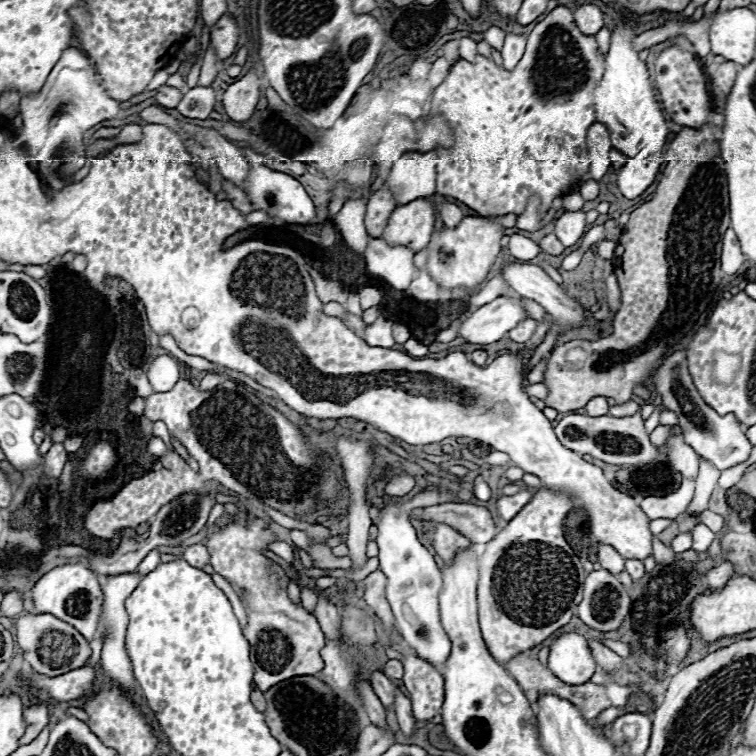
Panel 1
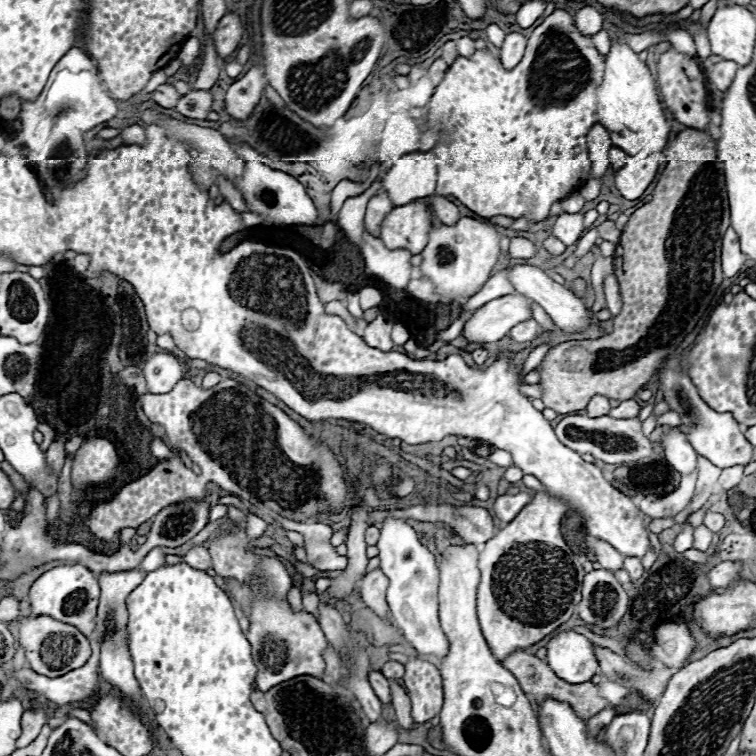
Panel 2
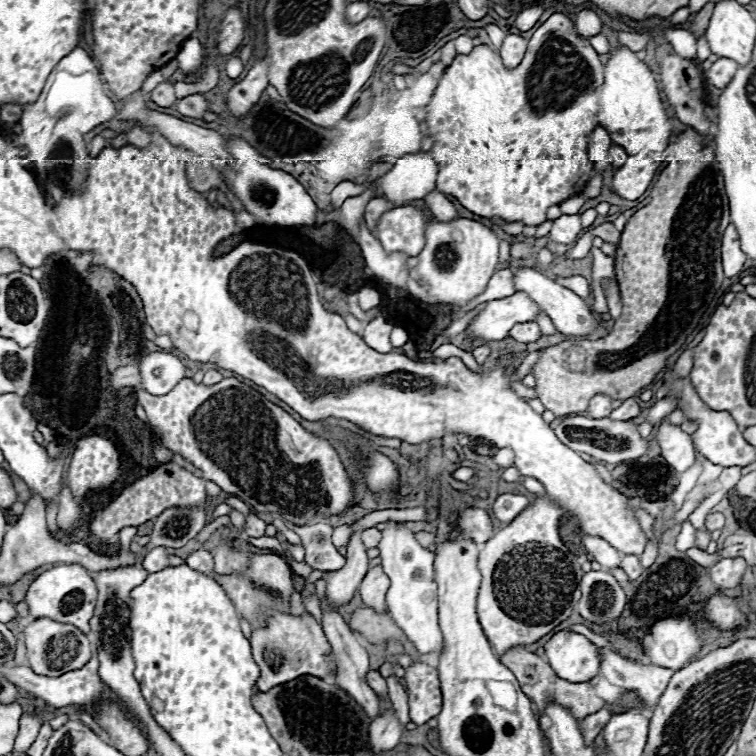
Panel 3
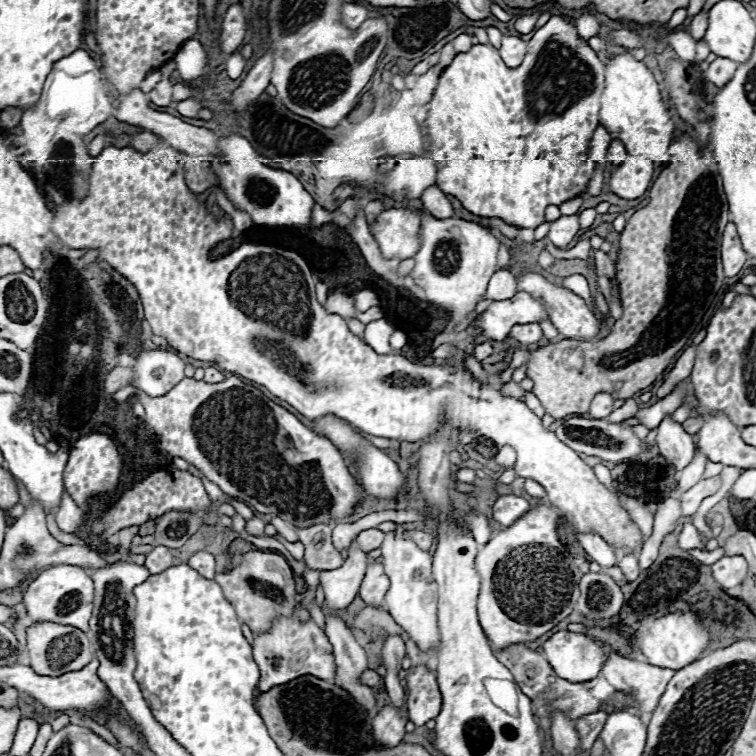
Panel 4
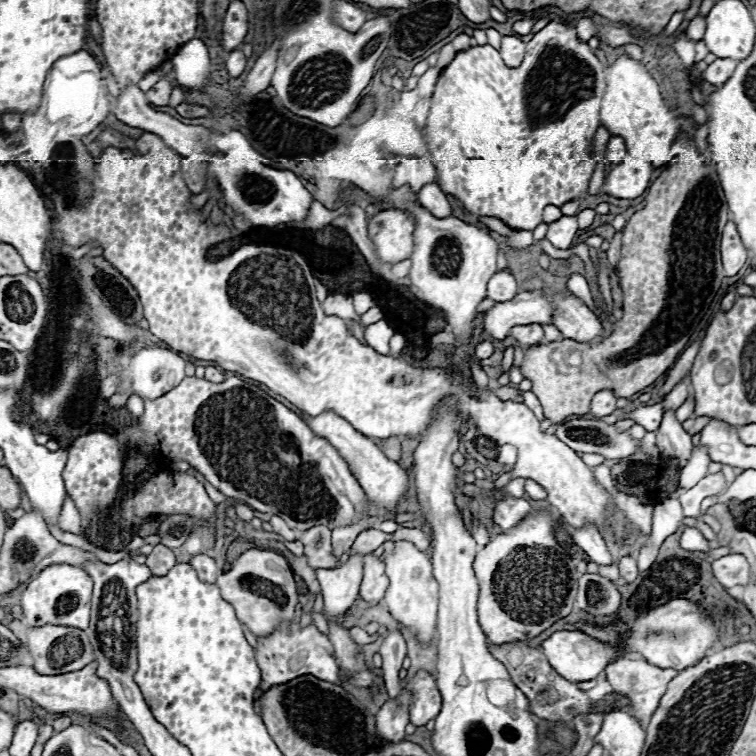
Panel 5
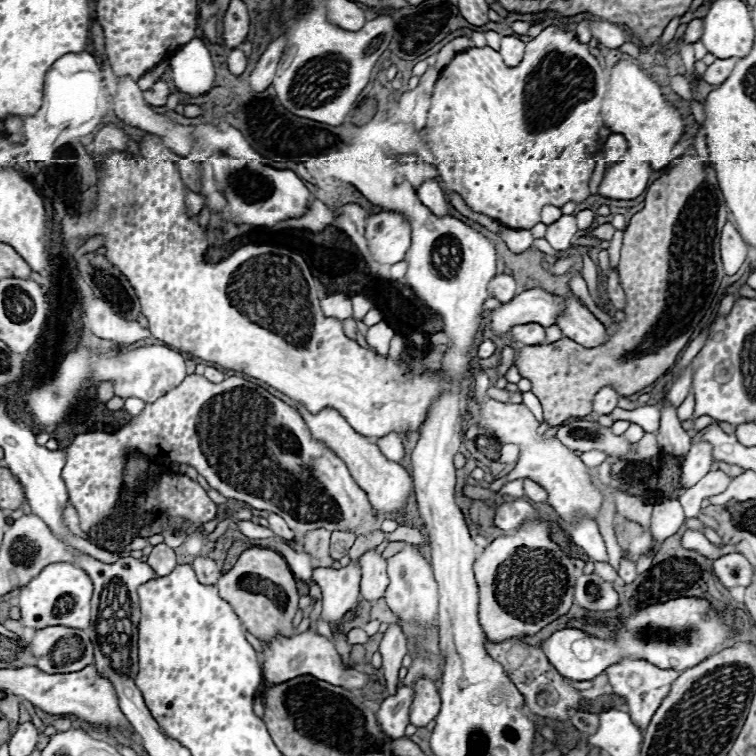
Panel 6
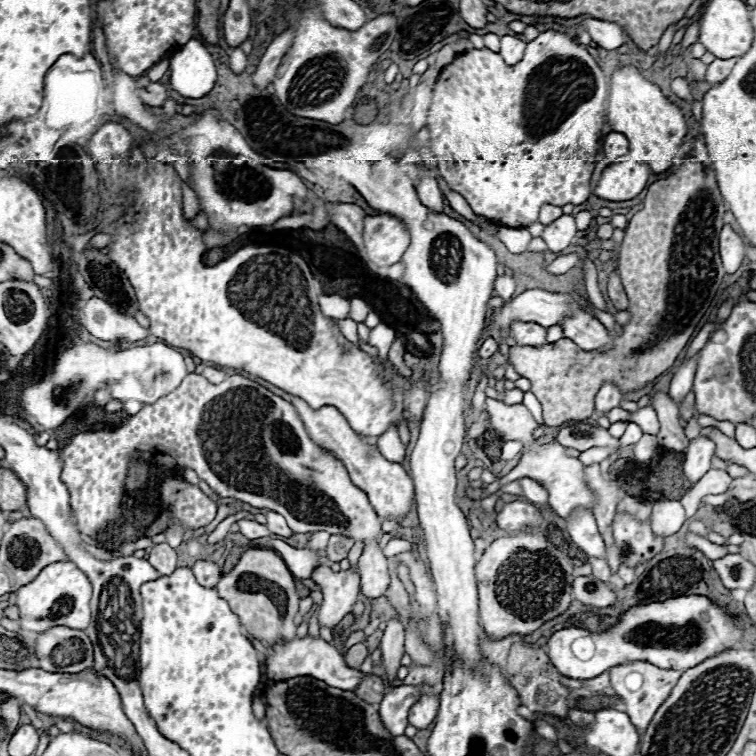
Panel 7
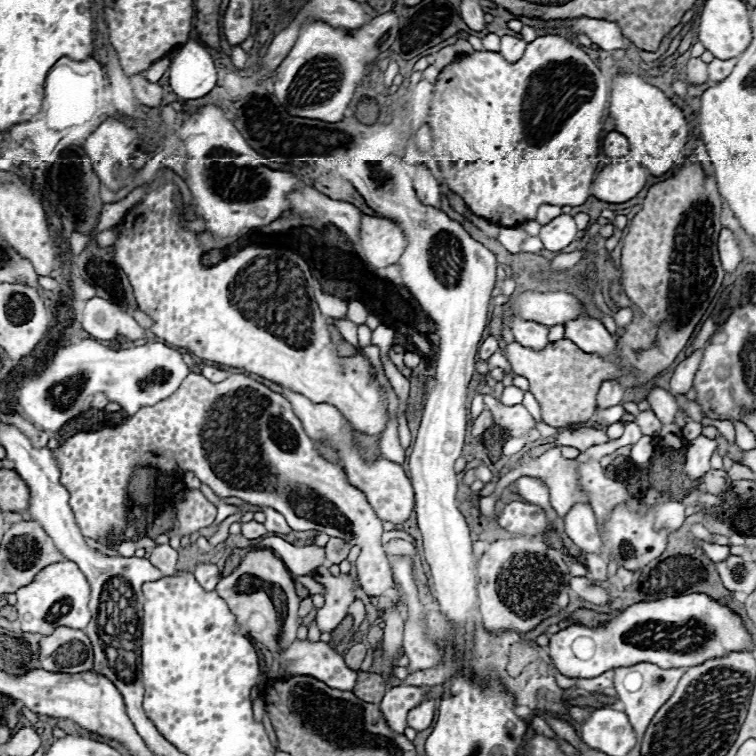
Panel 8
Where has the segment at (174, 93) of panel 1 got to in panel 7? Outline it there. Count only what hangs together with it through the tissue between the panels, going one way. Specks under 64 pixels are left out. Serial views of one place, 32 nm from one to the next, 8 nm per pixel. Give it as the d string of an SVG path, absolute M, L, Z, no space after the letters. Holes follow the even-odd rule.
M152 82L146 88L138 88L140 100L148 106L162 106L166 100L166 86L160 82Z

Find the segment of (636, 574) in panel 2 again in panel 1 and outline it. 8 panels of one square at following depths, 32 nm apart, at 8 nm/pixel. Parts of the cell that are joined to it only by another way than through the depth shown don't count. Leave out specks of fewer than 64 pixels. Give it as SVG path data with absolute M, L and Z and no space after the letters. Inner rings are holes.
M626 560L626 572L632 576L632 580L638 580L644 576L644 564L642 560Z

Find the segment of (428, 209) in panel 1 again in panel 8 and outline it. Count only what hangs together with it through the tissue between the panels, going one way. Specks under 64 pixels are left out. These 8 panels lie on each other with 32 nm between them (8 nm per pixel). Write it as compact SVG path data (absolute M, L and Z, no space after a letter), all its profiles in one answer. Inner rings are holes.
M362 214L360 246L370 266L384 268L398 262L400 254L404 252L406 238L392 220Z

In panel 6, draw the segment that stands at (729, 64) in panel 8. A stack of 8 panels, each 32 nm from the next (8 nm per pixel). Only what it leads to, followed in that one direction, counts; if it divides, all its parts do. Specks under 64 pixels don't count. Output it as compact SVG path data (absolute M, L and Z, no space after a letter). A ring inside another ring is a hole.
M734 58L714 60L714 62L708 66L708 70L706 70L706 74L704 74L704 80L706 80L708 84L722 84L722 82L730 76L734 64L736 64Z

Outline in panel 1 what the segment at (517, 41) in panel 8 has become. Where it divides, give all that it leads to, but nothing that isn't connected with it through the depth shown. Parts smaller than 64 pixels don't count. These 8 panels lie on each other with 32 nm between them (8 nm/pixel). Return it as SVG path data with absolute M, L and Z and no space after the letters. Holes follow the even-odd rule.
M506 34L504 46L500 50L506 70L516 68L516 64L520 62L520 58L524 54L524 48L526 48L526 36L522 36L522 34Z

